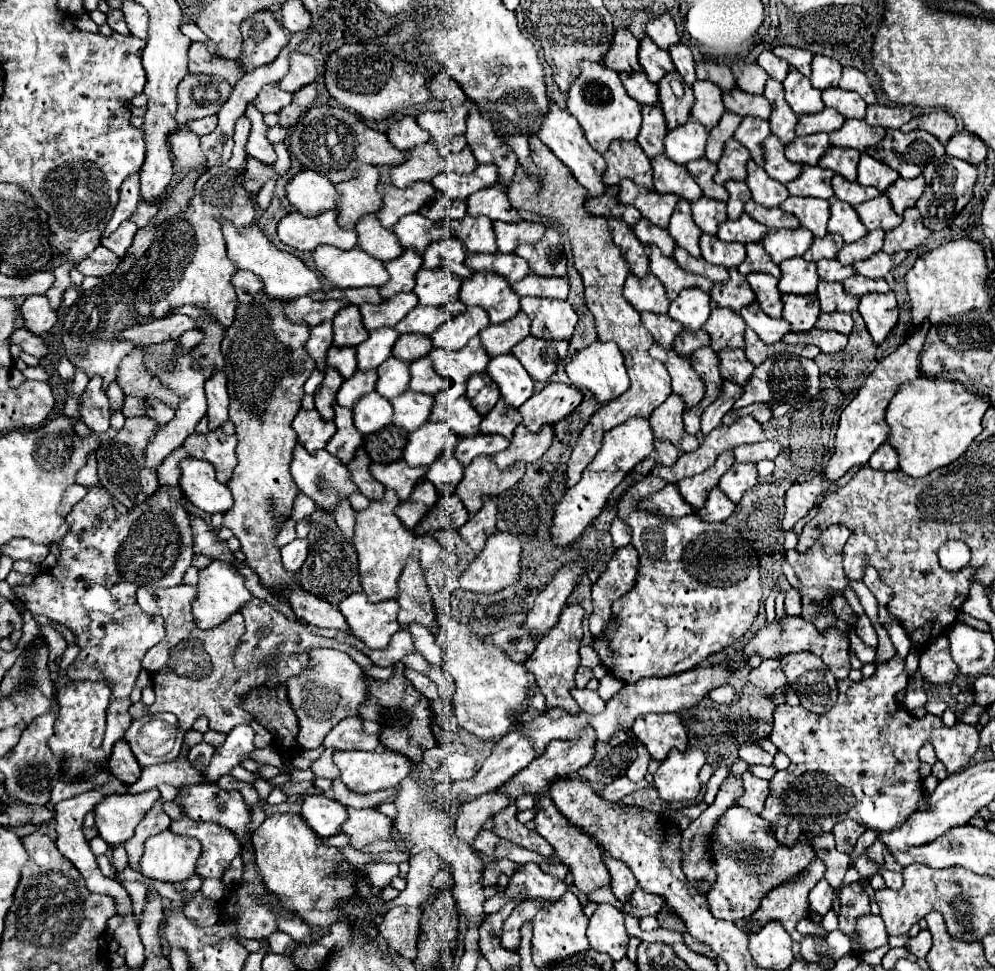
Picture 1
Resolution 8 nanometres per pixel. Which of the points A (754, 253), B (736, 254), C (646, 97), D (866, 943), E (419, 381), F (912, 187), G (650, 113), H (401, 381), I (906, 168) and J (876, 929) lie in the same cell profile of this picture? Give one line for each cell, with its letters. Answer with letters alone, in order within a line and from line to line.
A
B
C
D J
E
F
G
H
I

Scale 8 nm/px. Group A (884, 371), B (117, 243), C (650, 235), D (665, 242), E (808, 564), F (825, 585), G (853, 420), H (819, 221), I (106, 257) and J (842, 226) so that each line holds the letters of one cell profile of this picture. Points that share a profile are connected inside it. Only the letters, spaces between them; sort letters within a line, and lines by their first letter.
A G
B
C D
E F
H
I
J

